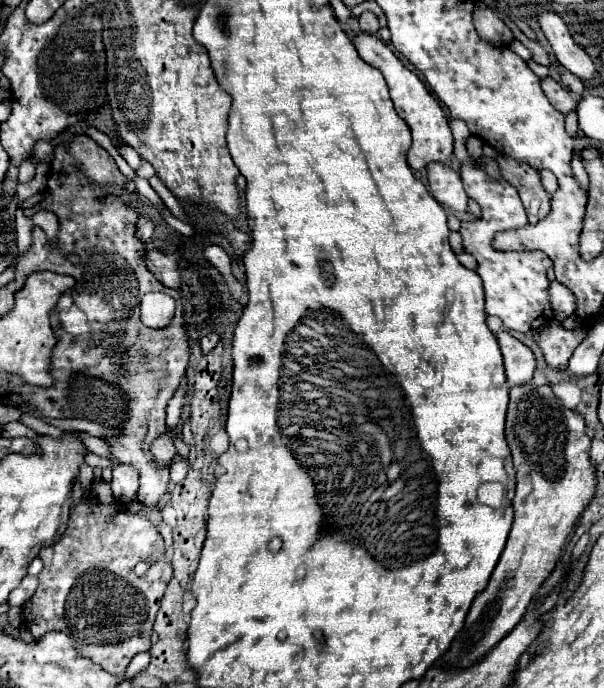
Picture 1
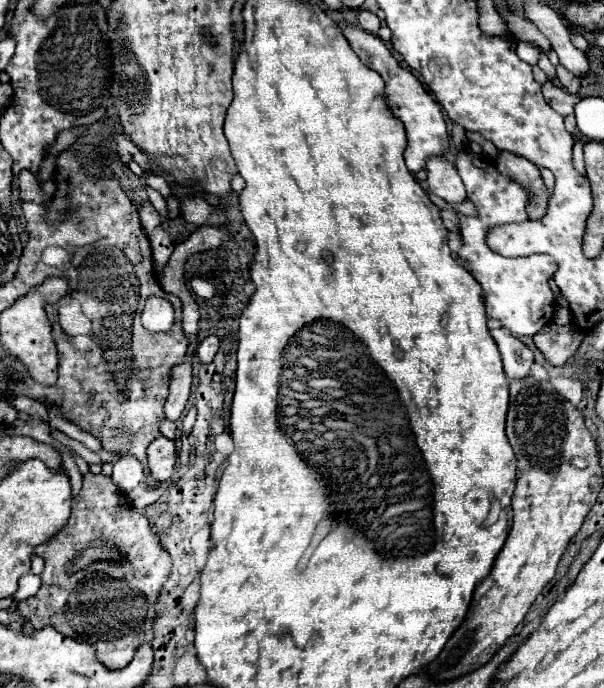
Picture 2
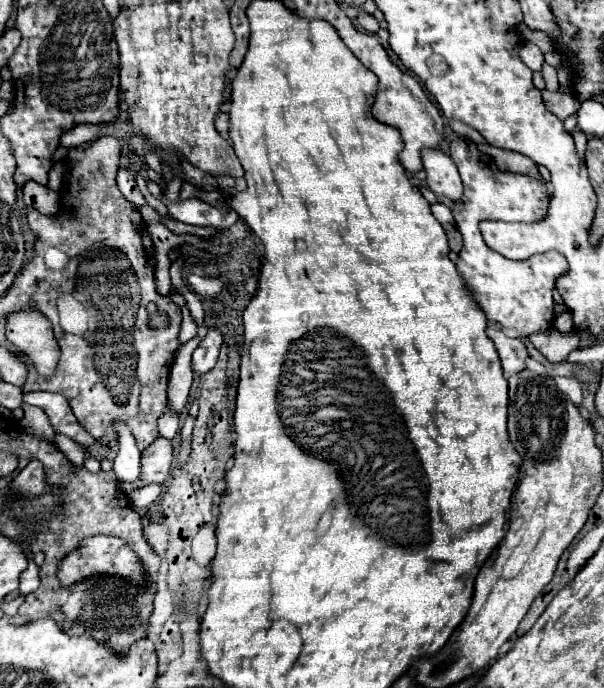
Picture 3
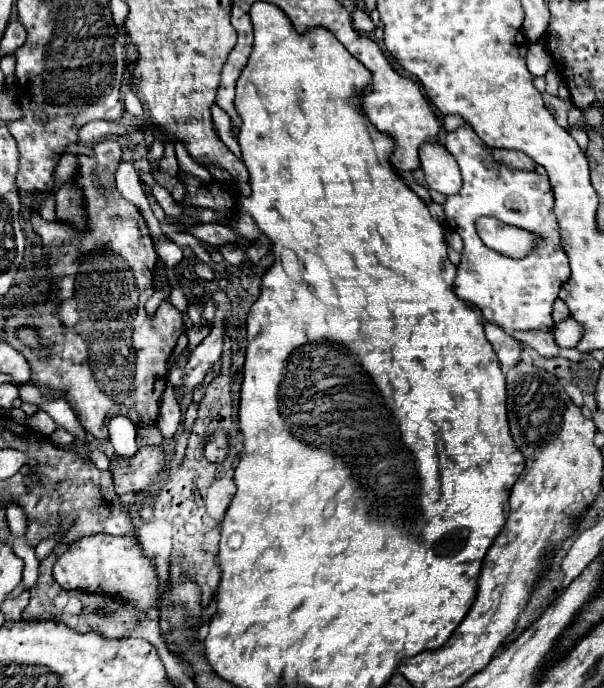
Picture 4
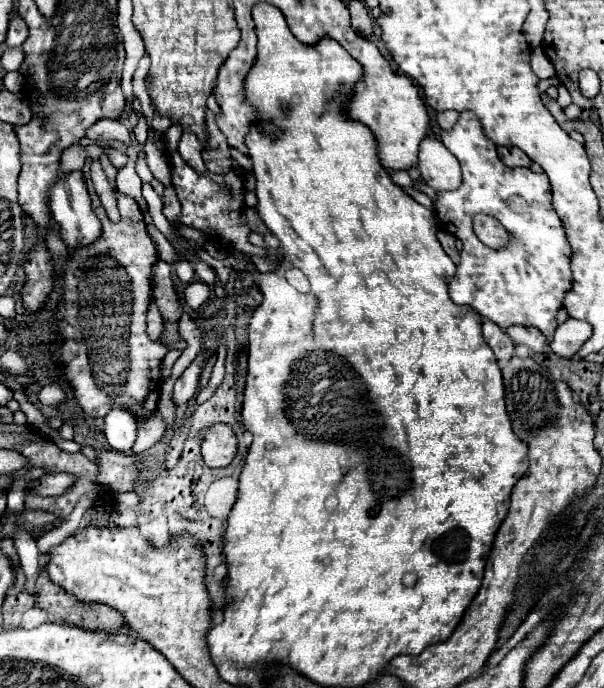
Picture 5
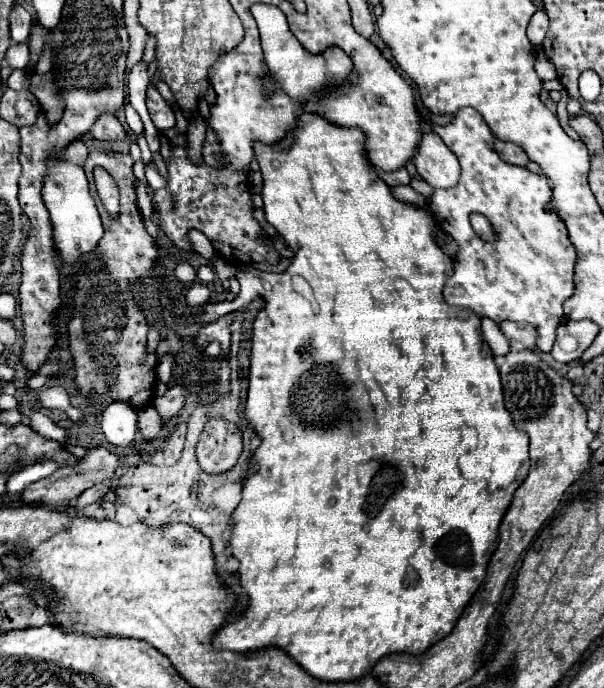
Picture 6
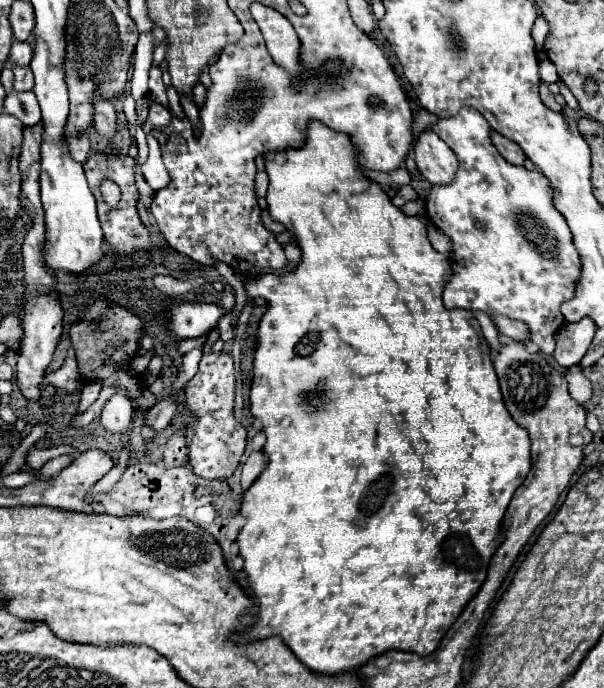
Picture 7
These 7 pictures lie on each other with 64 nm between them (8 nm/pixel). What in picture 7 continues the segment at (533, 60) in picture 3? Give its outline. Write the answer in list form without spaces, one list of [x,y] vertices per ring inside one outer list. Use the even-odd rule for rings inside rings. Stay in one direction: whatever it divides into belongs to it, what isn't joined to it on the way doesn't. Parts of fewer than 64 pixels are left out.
[[[540,60],[538,70],[540,70],[540,78],[542,78],[546,84],[550,84],[550,82],[556,82],[556,80],[558,80],[556,66],[554,66],[550,60]]]

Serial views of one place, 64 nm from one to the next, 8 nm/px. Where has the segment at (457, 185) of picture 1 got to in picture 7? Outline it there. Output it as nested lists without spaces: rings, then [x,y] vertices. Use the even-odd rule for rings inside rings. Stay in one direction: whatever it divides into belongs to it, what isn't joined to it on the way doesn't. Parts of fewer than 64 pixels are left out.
[[[426,130],[418,136],[414,144],[414,160],[418,172],[436,186],[450,184],[458,172],[458,158],[448,148],[448,144],[432,130]]]

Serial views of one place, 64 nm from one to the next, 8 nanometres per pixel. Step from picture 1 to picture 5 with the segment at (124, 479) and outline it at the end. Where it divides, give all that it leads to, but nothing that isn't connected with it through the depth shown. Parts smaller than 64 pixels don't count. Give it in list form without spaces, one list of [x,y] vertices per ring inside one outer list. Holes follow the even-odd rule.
[[[112,408],[104,418],[104,436],[116,452],[130,454],[136,440],[136,418],[122,408]]]

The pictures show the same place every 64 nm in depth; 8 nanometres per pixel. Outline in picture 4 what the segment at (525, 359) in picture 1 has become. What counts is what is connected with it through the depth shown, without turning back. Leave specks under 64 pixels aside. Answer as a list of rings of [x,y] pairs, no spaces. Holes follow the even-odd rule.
[[[486,324],[484,326],[486,330],[486,338],[488,342],[494,346],[496,354],[498,354],[498,360],[500,360],[500,366],[504,372],[508,372],[510,368],[514,368],[518,362],[520,362],[520,356],[522,356],[522,346],[518,340],[514,340],[512,336],[508,336],[502,328],[498,328],[496,324]]]

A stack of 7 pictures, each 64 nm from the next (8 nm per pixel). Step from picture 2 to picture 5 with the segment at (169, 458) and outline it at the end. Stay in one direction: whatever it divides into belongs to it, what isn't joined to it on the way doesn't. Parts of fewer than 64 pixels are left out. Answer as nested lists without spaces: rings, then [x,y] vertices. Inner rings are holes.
[[[100,452],[100,484],[108,484],[114,494],[134,490],[138,484],[136,454],[126,456],[118,452]]]

